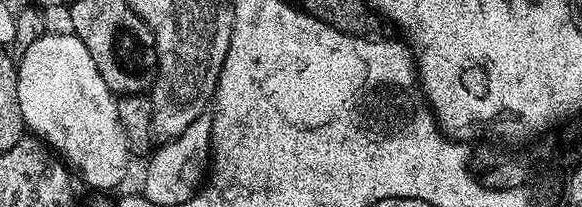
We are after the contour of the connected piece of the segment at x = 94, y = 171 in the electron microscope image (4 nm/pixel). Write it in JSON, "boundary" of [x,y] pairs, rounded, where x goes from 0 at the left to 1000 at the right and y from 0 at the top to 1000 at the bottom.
{"boundary":[[[125,155],[115,169],[77,159],[60,188],[53,227],[46,227],[46,266],[40,266],[27,319],[33,536],[43,580],[45,628],[103,744],[122,802],[124,831],[134,860],[139,850],[156,908],[194,913],[211,889],[225,773],[218,652],[211,652],[211,594],[204,594],[201,469],[187,435],[184,401],[177,401],[177,362],[170,362],[170,324],[163,324],[156,246],[143,227]]]}

